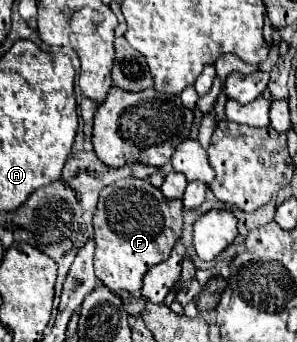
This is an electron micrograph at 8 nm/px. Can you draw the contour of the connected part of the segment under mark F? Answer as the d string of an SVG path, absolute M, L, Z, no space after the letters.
M120 179L100 191L94 211L96 277L110 289L126 289L130 295L142 289L142 277L150 267L168 259L182 233L180 199L164 199L164 193L150 181Z

